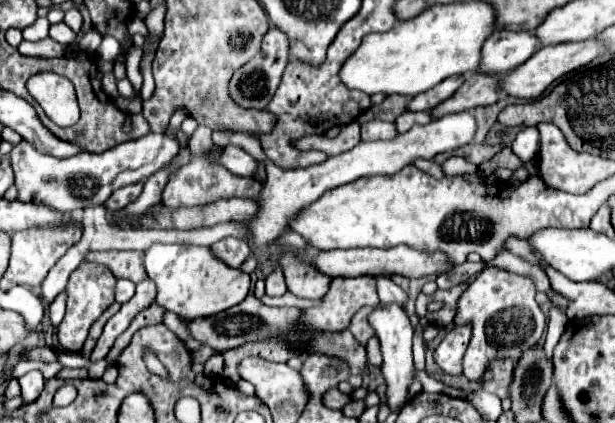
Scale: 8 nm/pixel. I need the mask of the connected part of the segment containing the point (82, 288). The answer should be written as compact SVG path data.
M83 260L83 264L69 276L69 282L67 282L67 314L61 322L61 326L57 328L59 344L67 352L77 354L83 348L83 342L87 338L91 324L115 302L115 282L117 282L117 278L113 276L113 272L109 268L105 268L103 264L97 264L97 262L89 262L89 260Z

